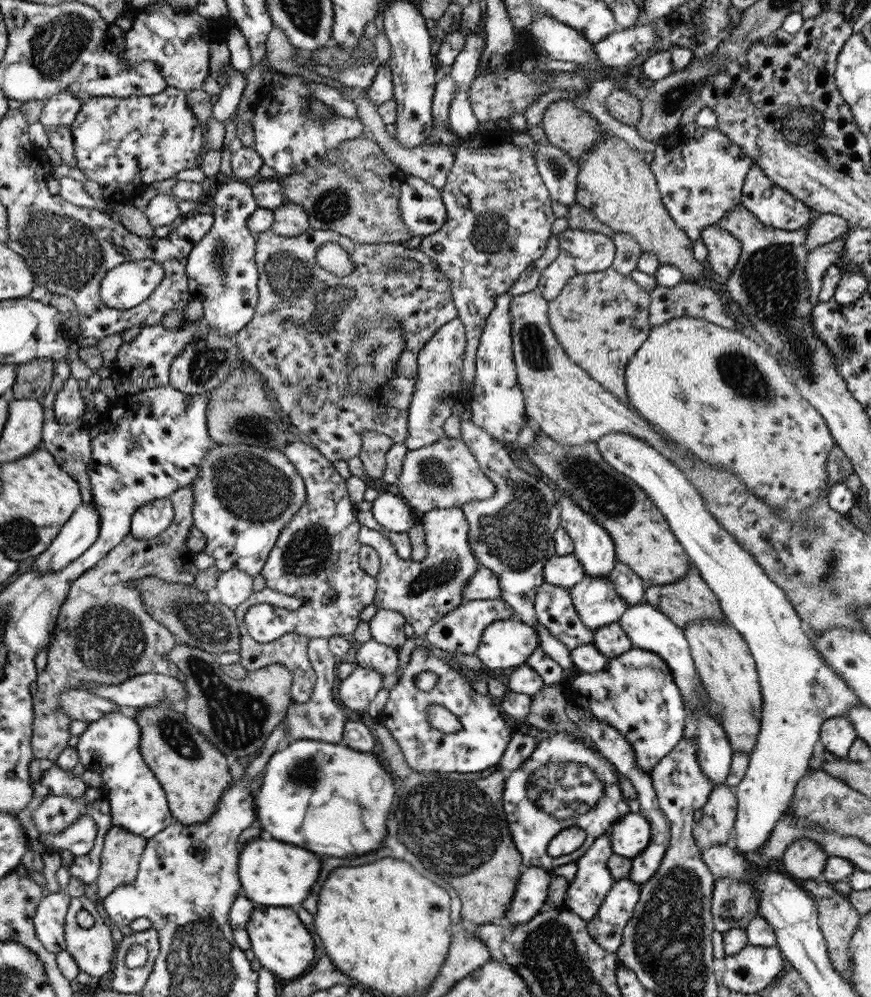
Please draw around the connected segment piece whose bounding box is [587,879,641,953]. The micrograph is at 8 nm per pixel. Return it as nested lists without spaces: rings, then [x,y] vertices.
[[[630,879],[615,881],[607,892],[599,912],[587,922],[592,939],[607,952],[617,953],[623,931],[633,916],[640,898],[640,883]]]

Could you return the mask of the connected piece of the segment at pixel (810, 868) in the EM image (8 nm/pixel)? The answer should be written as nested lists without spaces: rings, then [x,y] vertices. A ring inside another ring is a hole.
[[[802,837],[788,845],[780,860],[781,869],[800,883],[810,879],[822,879],[828,860],[820,843]]]

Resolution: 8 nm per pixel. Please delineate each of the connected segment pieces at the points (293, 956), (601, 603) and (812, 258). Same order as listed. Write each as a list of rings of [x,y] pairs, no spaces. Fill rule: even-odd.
[[[258,906],[245,927],[251,941],[255,959],[267,968],[277,979],[294,980],[303,975],[314,960],[314,940],[308,928],[298,920],[296,912],[290,908],[268,908]]]
[[[587,575],[569,591],[582,623],[592,630],[619,622],[629,607],[612,582],[600,576]]]
[[[850,225],[849,229],[837,239],[808,252],[808,259],[806,259],[806,282],[808,282],[808,292],[810,292],[808,300],[812,300],[814,305],[819,302],[822,276],[832,264],[838,264],[838,258],[842,254],[842,248],[845,247],[849,230]]]

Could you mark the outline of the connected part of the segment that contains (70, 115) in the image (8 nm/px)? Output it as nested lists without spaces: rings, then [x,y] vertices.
[[[71,89],[67,92],[59,92],[59,95],[52,96],[46,101],[39,121],[43,124],[47,134],[54,127],[70,128],[75,122],[76,115],[79,114],[80,107],[80,100],[73,96]]]

